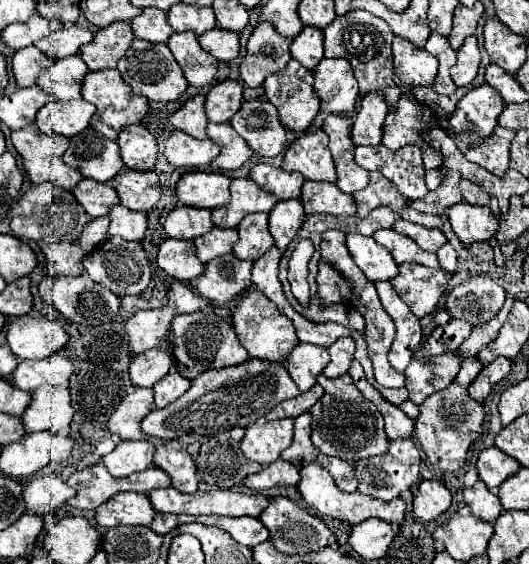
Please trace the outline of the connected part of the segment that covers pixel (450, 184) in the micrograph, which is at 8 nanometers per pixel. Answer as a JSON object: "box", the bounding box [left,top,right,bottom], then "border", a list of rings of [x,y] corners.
{"box":[410,167,462,215],"border":[[[438,167],[442,171],[442,183],[434,189],[434,191],[428,191],[422,199],[416,199],[410,203],[410,207],[422,211],[422,213],[432,213],[432,215],[446,215],[446,209],[450,205],[456,205],[462,201],[462,195],[460,195],[460,179],[462,175],[458,175],[458,171],[452,171],[452,169],[446,169],[446,167]]]}

